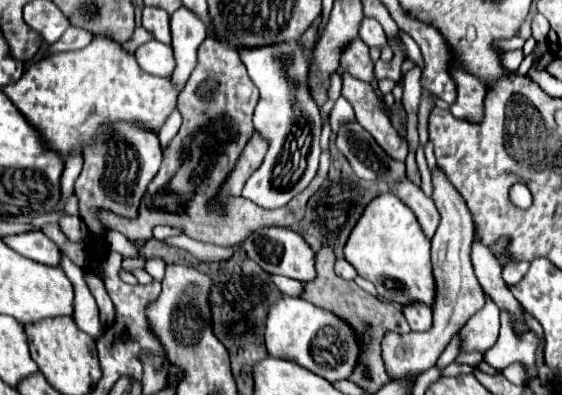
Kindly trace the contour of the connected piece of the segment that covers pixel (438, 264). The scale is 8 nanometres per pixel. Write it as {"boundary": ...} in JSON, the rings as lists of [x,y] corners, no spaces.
{"boundary":[[[435,167],[431,171],[433,181],[433,201],[439,209],[441,223],[437,227],[437,233],[431,239],[431,259],[433,259],[433,273],[437,279],[437,299],[433,307],[433,329],[425,333],[385,333],[383,337],[383,361],[387,367],[387,373],[391,379],[401,379],[405,375],[417,377],[417,373],[427,371],[433,367],[443,353],[443,349],[449,345],[449,341],[459,333],[459,329],[467,323],[467,319],[473,315],[471,309],[477,311],[477,307],[483,307],[483,289],[475,275],[471,262],[471,241],[473,241],[473,219],[465,205],[465,199],[457,195],[457,189],[449,185],[449,179],[441,171],[441,167]]]}

